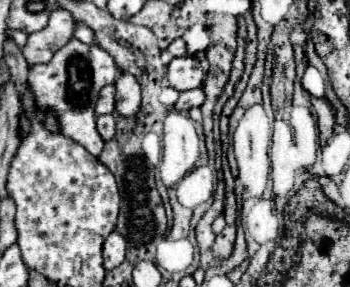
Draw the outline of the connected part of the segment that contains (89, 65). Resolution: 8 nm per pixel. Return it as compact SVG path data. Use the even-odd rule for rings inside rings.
M70 40L62 46L48 64L38 64L30 68L28 84L34 102L40 110L48 110L58 120L58 128L64 136L82 144L92 156L98 156L104 148L104 140L96 130L94 106L98 94L106 84L114 84L116 64L112 56L98 44L82 44L80 40Z

